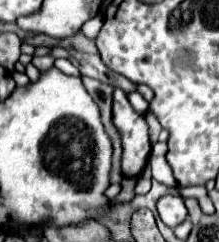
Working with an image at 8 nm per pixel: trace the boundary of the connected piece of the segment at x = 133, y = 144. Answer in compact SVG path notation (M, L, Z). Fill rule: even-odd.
M115 90L113 94L113 122L119 128L123 140L123 158L121 158L123 174L139 176L151 152L149 126L145 118L133 110L123 90Z

